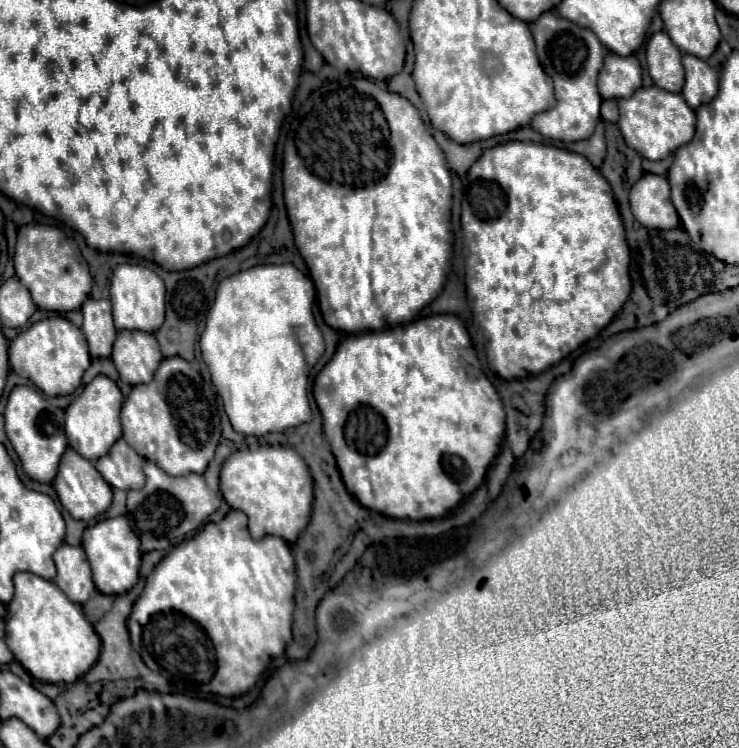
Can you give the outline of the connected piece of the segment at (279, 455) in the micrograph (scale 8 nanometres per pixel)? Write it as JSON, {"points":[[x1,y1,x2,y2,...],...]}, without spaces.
{"points":[[261,446,257,450,237,450,221,468,221,494,231,508,249,516,249,532,255,540,273,534,295,542,309,524,313,478,307,464,293,448]]}

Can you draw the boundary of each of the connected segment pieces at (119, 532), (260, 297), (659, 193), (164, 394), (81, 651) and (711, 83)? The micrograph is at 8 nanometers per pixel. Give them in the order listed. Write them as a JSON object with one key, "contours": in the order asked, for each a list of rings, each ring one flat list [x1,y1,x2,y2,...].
{"contours":[[[123,516,101,520,95,526,85,530,83,536,83,550,87,554,87,562,93,570,93,582,99,592,103,594,125,594,137,584,139,578,139,564,141,564,141,550,139,540,131,534,127,520]],[[291,264,255,266,219,282,199,346,239,434,263,436,311,420,307,378,325,348,311,312,315,301,313,282]],[[643,174,629,192,633,216,647,228,671,230,679,226,679,214,671,204,671,190,665,176]],[[179,356,165,358,155,378,149,384,135,386,127,396,121,410,123,440,171,476,185,476,191,472,203,474,221,440,221,420,217,406,207,406,201,394,201,374]],[[31,572,13,576,15,596,7,610,7,646,21,666,37,680,71,684,79,680,99,658,101,640,93,624,83,616,81,606,71,602,51,580]],[[683,54,685,66,685,86,683,98,691,108,699,108,701,104,711,102,717,96,719,76,709,68,709,64,701,58,691,58,691,54]]]}

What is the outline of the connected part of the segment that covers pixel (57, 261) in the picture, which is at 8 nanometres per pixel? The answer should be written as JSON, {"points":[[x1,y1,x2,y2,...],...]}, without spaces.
{"points":[[29,224,19,228,13,262,17,278,23,282,23,286,27,286,33,302,41,310,53,312,79,310,91,292,93,278,89,274,87,262,83,260,75,242,67,238,57,226,49,228,45,224]]}

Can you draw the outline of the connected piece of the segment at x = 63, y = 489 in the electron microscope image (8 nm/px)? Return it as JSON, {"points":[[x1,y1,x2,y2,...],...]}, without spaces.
{"points":[[67,448,67,452,61,458,59,472,57,472,53,486,59,496,61,506,77,520,91,520,91,518,103,514,111,506,111,500,113,500,113,488,95,470,93,462,83,458,81,454,75,454,75,450,71,450,71,448]]}

